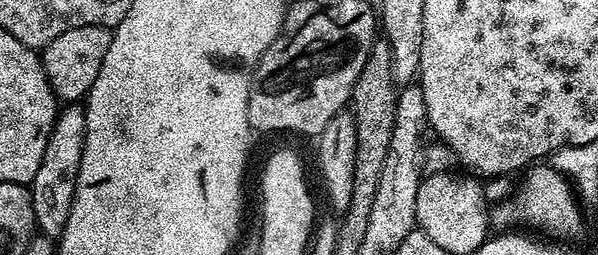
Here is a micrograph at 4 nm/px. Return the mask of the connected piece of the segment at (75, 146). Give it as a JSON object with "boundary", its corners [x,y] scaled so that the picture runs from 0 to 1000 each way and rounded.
{"boundary":[[[119,400],[100,420],[82,557],[75,573],[75,604],[69,604],[69,651],[62,651],[62,682],[48,725],[59,886],[74,925],[97,933],[109,902],[109,871],[115,871],[115,824],[125,788],[129,682],[135,667],[135,604],[142,588],[144,537],[145,443],[140,412]]]}

